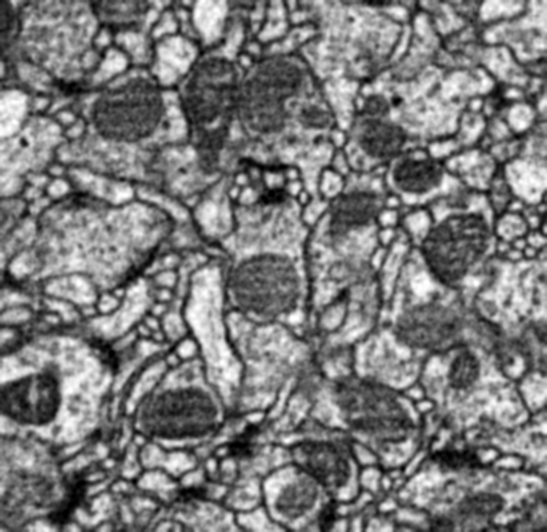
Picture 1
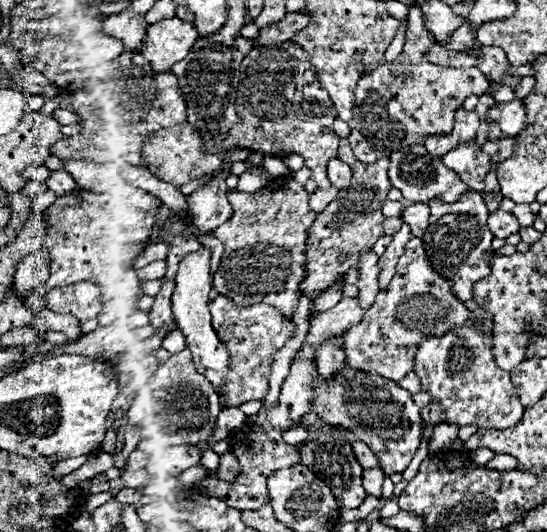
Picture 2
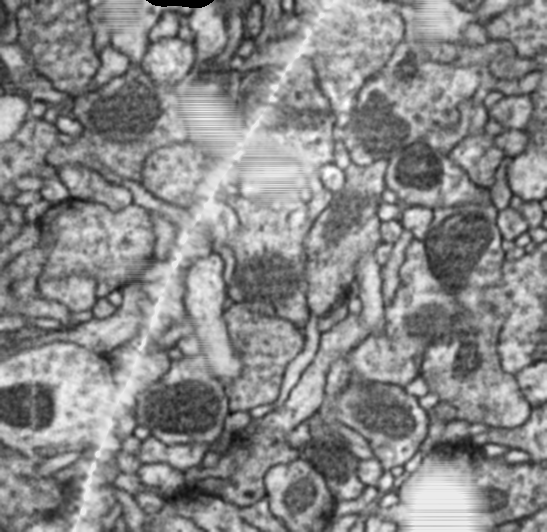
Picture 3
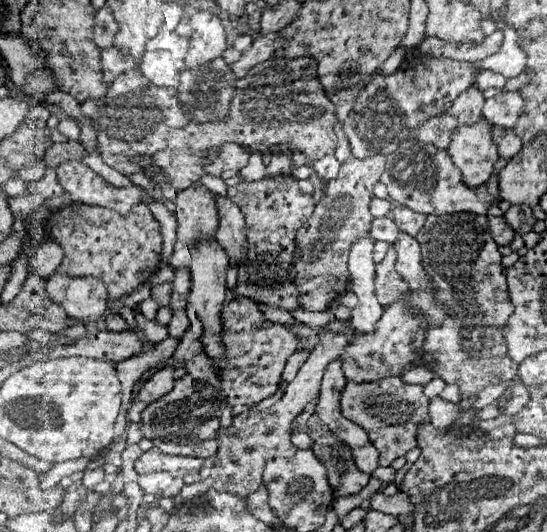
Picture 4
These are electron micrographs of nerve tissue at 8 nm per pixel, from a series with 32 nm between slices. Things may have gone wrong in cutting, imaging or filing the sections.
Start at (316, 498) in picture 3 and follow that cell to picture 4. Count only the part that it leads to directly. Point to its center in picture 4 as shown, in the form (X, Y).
(300, 497)

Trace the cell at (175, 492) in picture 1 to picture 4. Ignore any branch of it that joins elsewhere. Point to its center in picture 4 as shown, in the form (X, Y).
(162, 484)

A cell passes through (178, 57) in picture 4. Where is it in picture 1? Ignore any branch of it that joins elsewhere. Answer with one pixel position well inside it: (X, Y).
(175, 56)

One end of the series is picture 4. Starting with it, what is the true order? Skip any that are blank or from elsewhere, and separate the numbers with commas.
4, 3, 2, 1

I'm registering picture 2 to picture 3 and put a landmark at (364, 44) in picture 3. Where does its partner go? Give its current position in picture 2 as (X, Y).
(359, 41)

